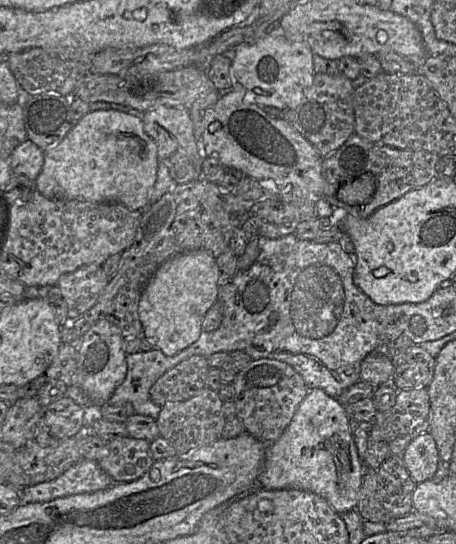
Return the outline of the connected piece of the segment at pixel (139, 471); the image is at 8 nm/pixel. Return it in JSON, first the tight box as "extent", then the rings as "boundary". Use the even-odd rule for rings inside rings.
{"extent":[97,437,154,483],"boundary":[[[123,437],[108,442],[109,453],[97,461],[115,483],[134,481],[147,473],[154,464],[150,442]]]}

